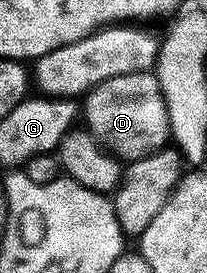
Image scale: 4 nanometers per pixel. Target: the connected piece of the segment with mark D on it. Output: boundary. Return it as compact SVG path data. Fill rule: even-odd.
M148 71L145 73L129 73L127 75L113 75L111 79L105 79L100 85L95 85L91 92L86 94L85 100L81 105L81 117L84 117L86 128L89 130L92 137L99 142L100 146L108 154L114 155L120 162L130 163L133 161L140 161L142 157L148 157L151 153L158 153L160 149L168 144L170 134L169 115L166 113L166 101L162 97L161 87L158 85L158 79L154 72Z

